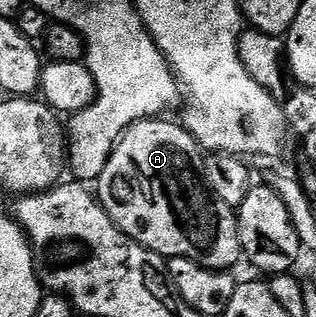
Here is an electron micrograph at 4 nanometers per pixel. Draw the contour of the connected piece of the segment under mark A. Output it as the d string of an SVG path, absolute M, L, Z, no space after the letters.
M152 118L149 120L139 120L135 124L130 124L119 136L119 141L115 144L113 154L105 162L105 170L101 170L97 181L97 199L102 204L103 209L109 214L111 221L118 226L121 231L128 236L133 242L137 242L141 246L145 246L151 252L164 258L189 258L193 262L197 262L206 268L217 268L220 270L234 269L234 264L241 260L241 249L239 247L239 217L236 209L225 206L225 202L221 202L211 192L207 186L207 181L203 179L200 172L201 164L200 145L194 136L183 127L182 123L175 122L170 124L167 118Z

